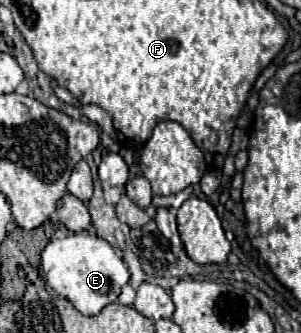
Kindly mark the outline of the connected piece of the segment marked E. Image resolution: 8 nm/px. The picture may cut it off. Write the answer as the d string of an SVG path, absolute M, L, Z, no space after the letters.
M60 225L52 236L53 240L49 240L41 252L41 270L45 274L45 282L55 294L67 298L85 316L95 316L107 304L115 302L121 288L129 282L129 270L121 256L107 240L99 238L92 231L72 233Z

